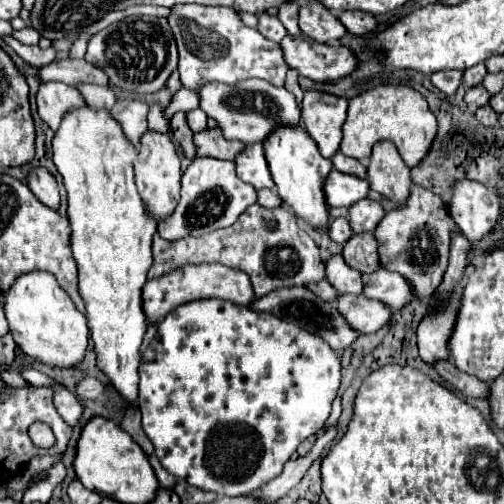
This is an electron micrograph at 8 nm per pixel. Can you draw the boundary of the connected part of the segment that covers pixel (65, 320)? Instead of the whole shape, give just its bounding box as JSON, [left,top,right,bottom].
[5,272,89,368]

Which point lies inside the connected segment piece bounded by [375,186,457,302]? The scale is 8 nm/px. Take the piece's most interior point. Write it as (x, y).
(414, 238)

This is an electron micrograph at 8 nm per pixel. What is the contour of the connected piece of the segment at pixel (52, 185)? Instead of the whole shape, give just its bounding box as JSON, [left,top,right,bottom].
[27,168,59,208]

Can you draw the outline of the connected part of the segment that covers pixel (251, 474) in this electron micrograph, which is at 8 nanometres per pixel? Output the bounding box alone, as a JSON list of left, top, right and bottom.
[139,300,341,496]

